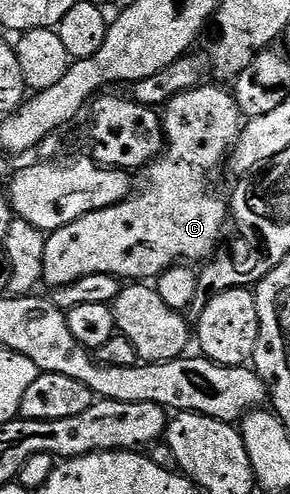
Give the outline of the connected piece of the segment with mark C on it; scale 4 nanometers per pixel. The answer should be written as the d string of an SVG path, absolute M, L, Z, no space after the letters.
M201 85L183 91L163 104L162 126L166 146L159 159L152 160L143 168L144 180L141 183L139 180L138 189L133 190L117 207L86 213L78 217L78 221L47 236L42 262L44 287L55 289L74 285L74 281L82 281L82 277L90 277L94 273L114 275L121 281L152 281L164 271L185 261L196 265L211 260L217 254L216 246L224 231L224 219L226 223L229 218L230 207L208 188L208 182L219 167L225 166L232 148L236 146L242 130L242 116L231 90L223 91L220 87L208 86Z

